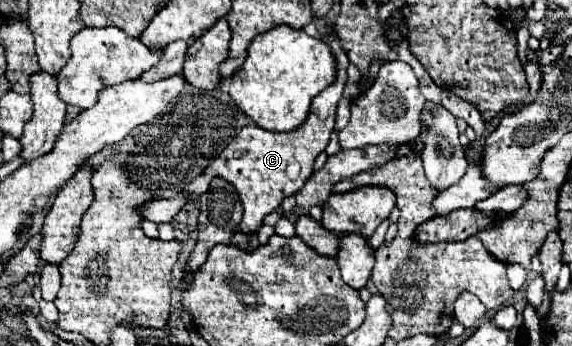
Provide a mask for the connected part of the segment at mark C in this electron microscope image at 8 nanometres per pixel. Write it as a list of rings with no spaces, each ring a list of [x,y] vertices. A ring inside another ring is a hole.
[[[334,35],[334,41],[330,41],[328,45],[332,47],[334,57],[338,61],[338,77],[330,87],[326,87],[322,93],[318,93],[314,97],[306,123],[302,123],[298,129],[294,129],[290,133],[272,133],[272,131],[260,129],[254,123],[246,125],[236,135],[236,139],[222,151],[222,155],[216,157],[208,165],[208,169],[202,175],[198,175],[184,189],[186,195],[202,195],[214,177],[226,179],[238,191],[238,197],[240,197],[240,203],[244,209],[240,231],[250,235],[250,233],[258,233],[264,217],[270,215],[272,211],[276,211],[284,197],[296,195],[304,187],[304,183],[310,179],[316,157],[326,149],[330,133],[334,129],[336,103],[342,99],[342,91],[346,85],[346,67],[350,63],[348,57],[344,57],[344,51],[342,51],[336,35]]]

